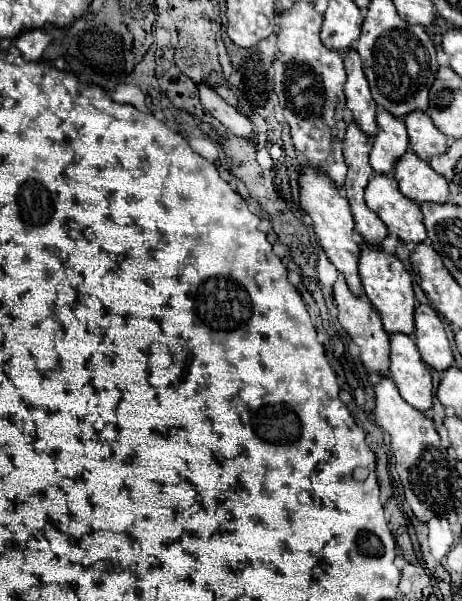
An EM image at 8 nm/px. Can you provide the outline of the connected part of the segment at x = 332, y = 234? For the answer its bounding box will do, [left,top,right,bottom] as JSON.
[299,166,363,296]

